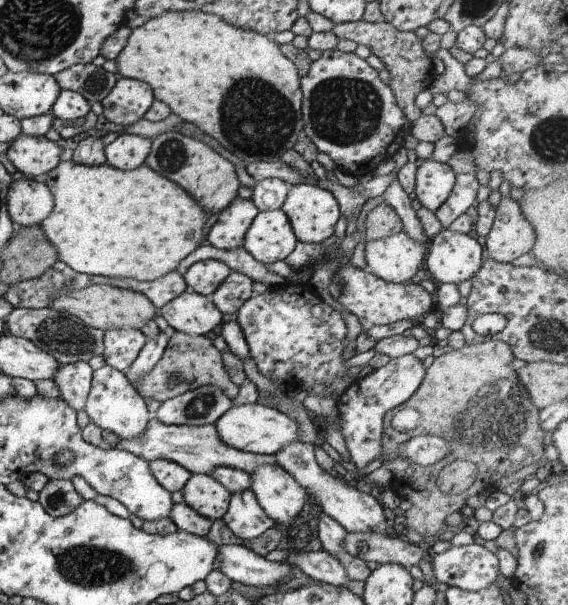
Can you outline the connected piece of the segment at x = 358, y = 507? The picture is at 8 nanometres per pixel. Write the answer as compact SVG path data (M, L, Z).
M298 439L278 449L274 456L278 464L285 468L311 497L312 504L321 505L323 512L336 519L347 532L374 532L388 529L389 523L383 510L385 507L371 495L349 486L345 479L335 478L327 473L315 460L314 447Z

